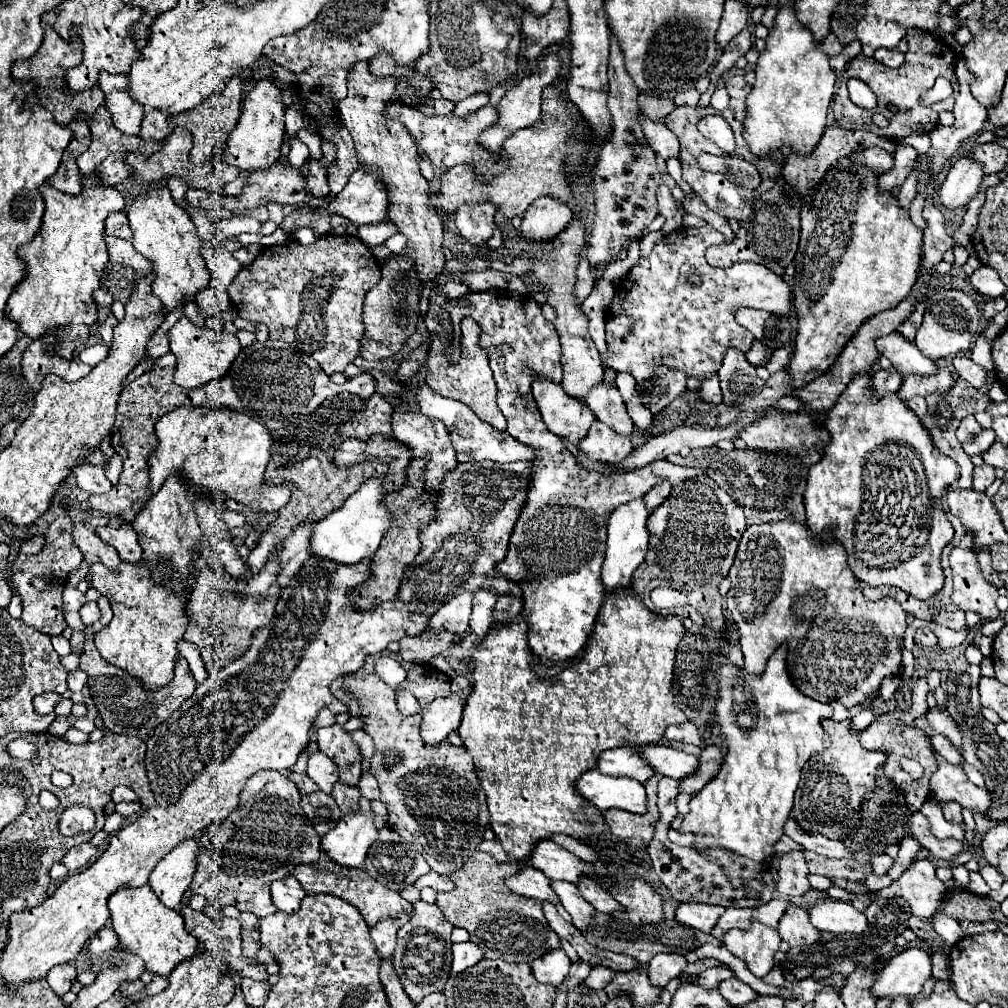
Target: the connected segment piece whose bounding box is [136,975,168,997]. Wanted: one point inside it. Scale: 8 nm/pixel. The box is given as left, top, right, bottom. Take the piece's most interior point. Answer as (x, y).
(159, 983)

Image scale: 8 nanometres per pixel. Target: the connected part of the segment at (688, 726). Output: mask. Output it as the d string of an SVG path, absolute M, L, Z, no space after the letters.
M686 721L681 725L672 725L665 731L665 737L669 739L674 739L678 741L684 741L689 744L694 744L701 749L706 747L702 736L700 735L696 726L690 722Z

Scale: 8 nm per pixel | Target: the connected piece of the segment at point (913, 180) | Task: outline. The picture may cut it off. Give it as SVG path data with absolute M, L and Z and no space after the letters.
M914 169L914 171L908 175L908 179L902 183L902 187L900 187L900 193L898 193L900 207L904 207L904 209L910 207L912 199L916 197L916 185L918 185L918 181L920 181L920 173Z

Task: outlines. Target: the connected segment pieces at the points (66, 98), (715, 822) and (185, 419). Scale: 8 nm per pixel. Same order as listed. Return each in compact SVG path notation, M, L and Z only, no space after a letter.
M44 25L44 41L42 41L40 49L32 57L16 61L12 67L14 79L18 79L18 81L34 79L34 83L38 85L38 95L34 97L34 103L40 103L42 107L52 111L52 115L58 123L72 123L72 119L76 119L76 115L84 115L86 121L90 123L94 111L100 105L104 105L104 93L100 91L98 85L84 89L84 91L78 91L78 93L64 91L66 71L70 67L74 67L74 63L80 63L80 53L82 53L82 43L80 43L80 37L76 35L76 27L72 27L70 41L64 41L50 25Z
M780 645L780 649L774 651L764 673L760 675L752 675L744 671L744 667L736 667L734 663L724 663L720 669L714 715L724 739L724 749L726 749L724 759L718 775L714 775L714 779L706 783L704 789L690 799L690 813L684 815L684 821L680 825L682 833L692 831L698 835L694 843L698 851L716 845L732 853L750 857L754 861L764 861L766 857L774 857L776 855L774 843L780 839L782 825L790 815L802 765L814 753L830 745L828 743L830 739L824 733L820 721L832 717L832 705L820 703L816 699L808 699L806 695L802 695L802 691L796 691L796 685L792 683L792 679L788 679L786 655L788 655L788 647Z
M176 407L176 411L170 411L168 415L160 417L156 423L156 435L158 435L158 449L150 457L150 493L158 491L160 485L166 481L168 475L182 471L182 477L196 485L202 491L210 491L212 495L224 493L230 499L244 503L246 507L252 507L254 511L276 511L284 507L290 499L288 485L284 483L266 483L264 471L270 461L270 449L274 443L272 433L268 427L260 425L258 421L248 419L246 415L232 411L232 409L214 409L214 407Z

